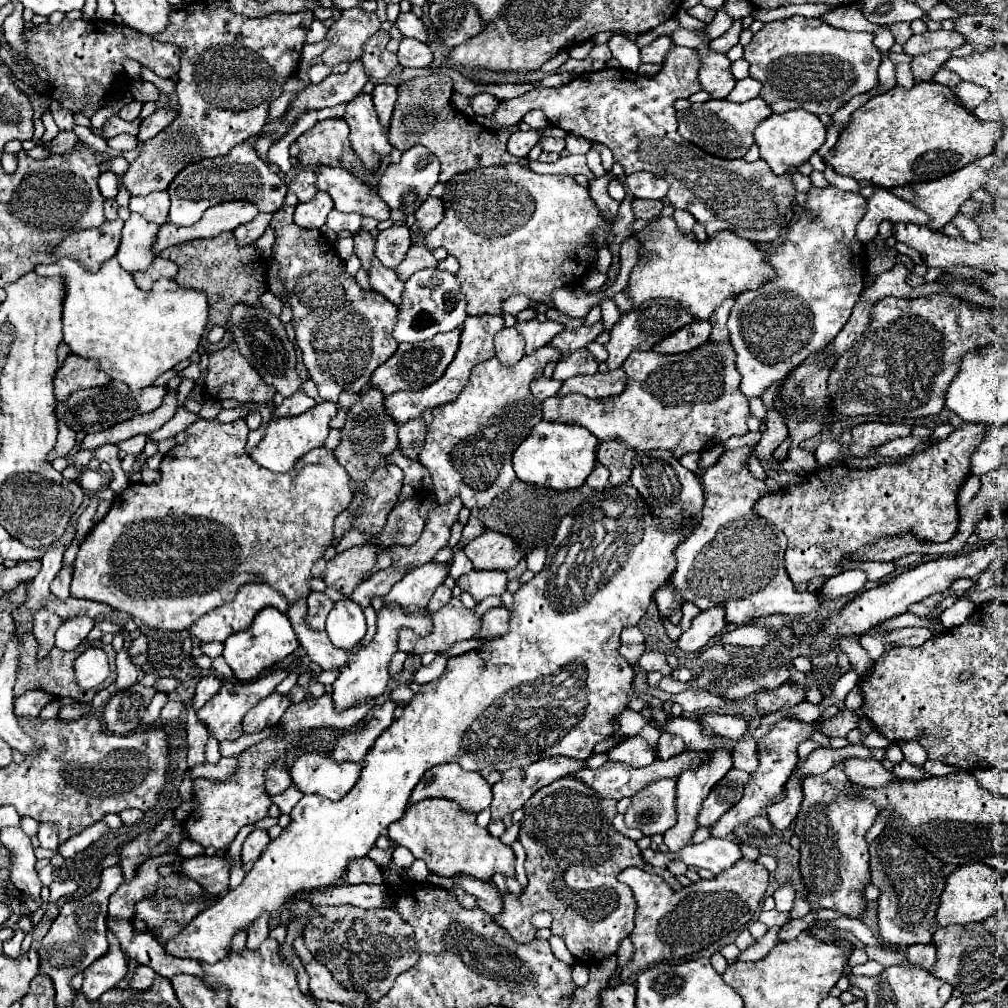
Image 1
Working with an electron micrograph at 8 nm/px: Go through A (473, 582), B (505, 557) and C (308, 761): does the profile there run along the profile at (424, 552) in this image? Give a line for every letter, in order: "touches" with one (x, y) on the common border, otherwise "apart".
A: apart
B: apart
C: apart

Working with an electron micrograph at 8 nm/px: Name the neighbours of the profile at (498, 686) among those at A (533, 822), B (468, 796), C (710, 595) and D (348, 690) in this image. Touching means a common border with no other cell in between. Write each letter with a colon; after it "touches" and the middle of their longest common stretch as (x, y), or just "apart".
A: apart
B: touches (440, 764)
C: touches (677, 547)
D: apart

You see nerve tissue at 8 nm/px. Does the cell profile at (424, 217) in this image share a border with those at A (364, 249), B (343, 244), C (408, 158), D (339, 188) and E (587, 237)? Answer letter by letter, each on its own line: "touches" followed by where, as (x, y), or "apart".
A: apart
B: apart
C: touches (421, 204)
D: apart
E: touches (441, 219)

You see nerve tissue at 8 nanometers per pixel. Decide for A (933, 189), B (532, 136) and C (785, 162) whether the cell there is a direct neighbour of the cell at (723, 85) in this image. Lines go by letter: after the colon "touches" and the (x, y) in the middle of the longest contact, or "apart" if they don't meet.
A: apart
B: apart
C: apart

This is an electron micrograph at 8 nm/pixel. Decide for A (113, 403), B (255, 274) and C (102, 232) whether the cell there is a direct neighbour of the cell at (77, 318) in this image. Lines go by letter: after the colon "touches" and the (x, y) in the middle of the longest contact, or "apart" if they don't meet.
A: touches (129, 385)
B: touches (197, 290)
C: touches (84, 266)

